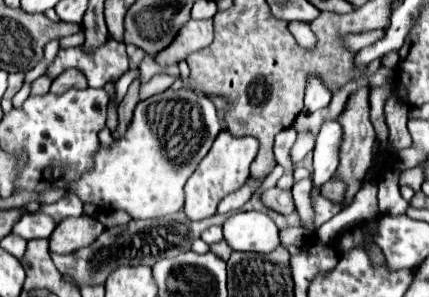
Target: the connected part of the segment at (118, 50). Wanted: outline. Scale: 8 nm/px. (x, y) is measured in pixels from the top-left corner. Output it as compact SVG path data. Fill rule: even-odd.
M108 38L106 44L94 50L82 50L82 46L62 48L46 68L46 74L54 80L66 68L80 70L86 76L90 88L102 88L108 82L116 82L128 70L126 48L114 38Z

